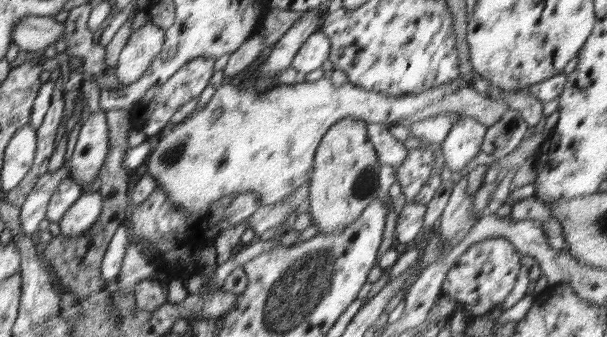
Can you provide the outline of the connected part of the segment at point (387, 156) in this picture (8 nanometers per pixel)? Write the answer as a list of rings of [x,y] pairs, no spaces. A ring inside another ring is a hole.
[[[384,123],[367,124],[366,131],[369,141],[375,148],[378,162],[381,165],[392,166],[395,171],[398,170],[400,164],[404,163],[409,151],[404,149],[404,143],[393,137]]]

